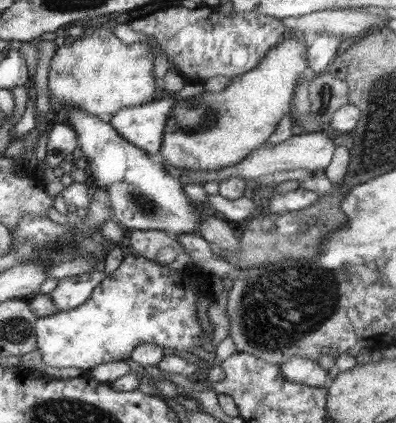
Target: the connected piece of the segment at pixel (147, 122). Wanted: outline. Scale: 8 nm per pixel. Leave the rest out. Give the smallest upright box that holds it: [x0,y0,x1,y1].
[109,93,175,156]

